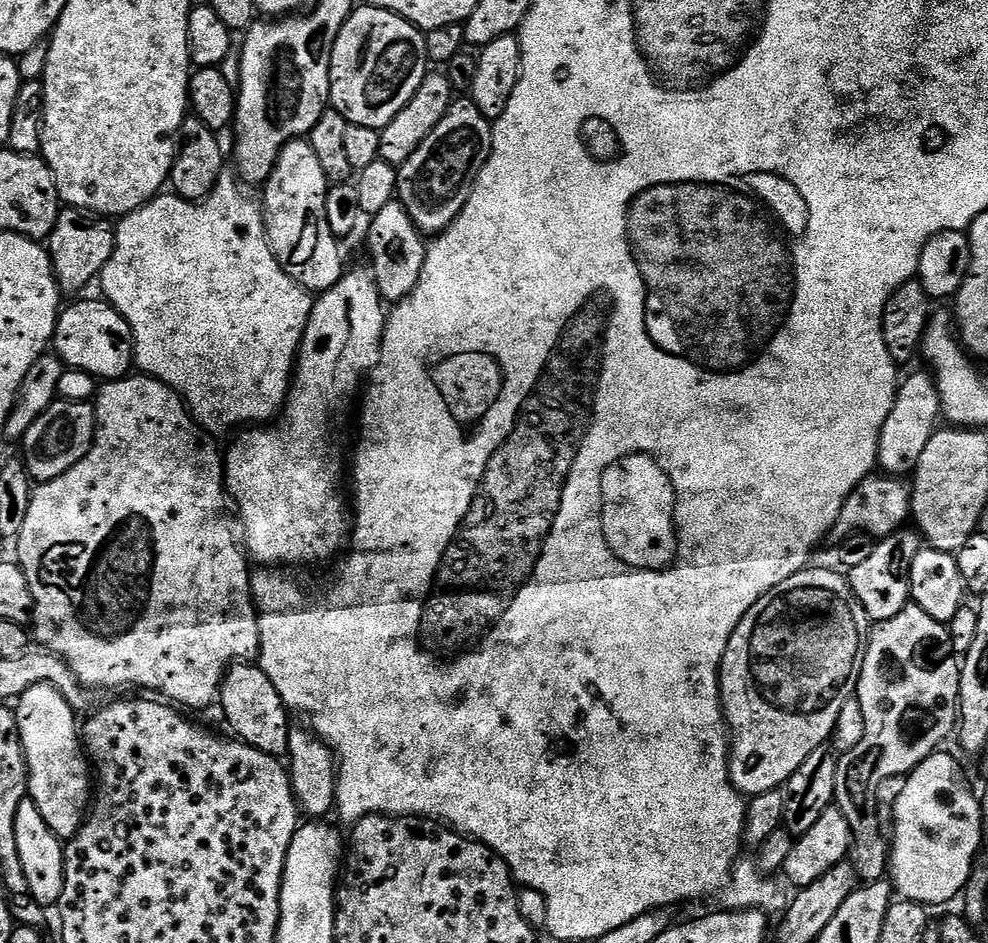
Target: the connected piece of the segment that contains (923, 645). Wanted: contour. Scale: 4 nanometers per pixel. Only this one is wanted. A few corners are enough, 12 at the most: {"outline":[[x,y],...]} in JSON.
{"outline":[[909,606],[869,631],[835,807],[864,884],[890,872],[876,795],[958,724],[952,634]]}

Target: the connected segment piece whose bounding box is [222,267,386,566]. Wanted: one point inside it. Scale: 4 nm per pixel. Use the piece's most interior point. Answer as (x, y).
(286, 479)

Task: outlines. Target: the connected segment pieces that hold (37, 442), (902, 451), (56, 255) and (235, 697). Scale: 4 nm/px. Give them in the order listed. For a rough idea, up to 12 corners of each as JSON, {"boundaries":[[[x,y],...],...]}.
{"boundaries":[[[56,399],[24,435],[29,477],[66,474],[90,450],[96,410]],[[927,371],[903,377],[878,442],[881,473],[915,473],[942,420]],[[65,207],[46,241],[61,293],[114,254],[111,219]],[[237,662],[218,708],[235,739],[287,757],[290,709],[255,663]]]}

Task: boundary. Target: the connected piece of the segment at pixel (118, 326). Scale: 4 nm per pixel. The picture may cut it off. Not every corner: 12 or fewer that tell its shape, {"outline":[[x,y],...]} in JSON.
{"outline":[[103,298],[56,321],[65,369],[100,382],[134,368],[130,326]]}

